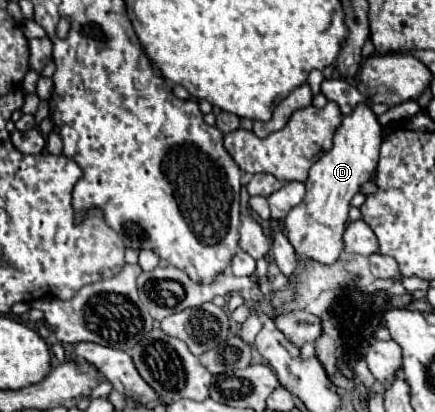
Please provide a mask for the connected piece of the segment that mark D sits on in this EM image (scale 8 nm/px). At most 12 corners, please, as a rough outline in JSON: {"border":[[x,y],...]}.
{"border":[[358,103],[286,217],[300,259],[334,263],[382,125]]}

